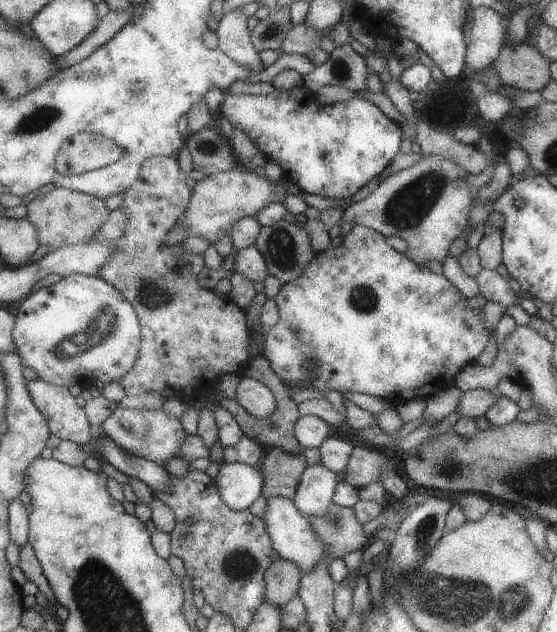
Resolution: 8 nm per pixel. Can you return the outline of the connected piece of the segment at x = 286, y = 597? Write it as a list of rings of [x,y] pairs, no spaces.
[[[284,558],[276,561],[266,576],[268,602],[284,608],[292,598],[299,595],[304,573],[298,562]]]

